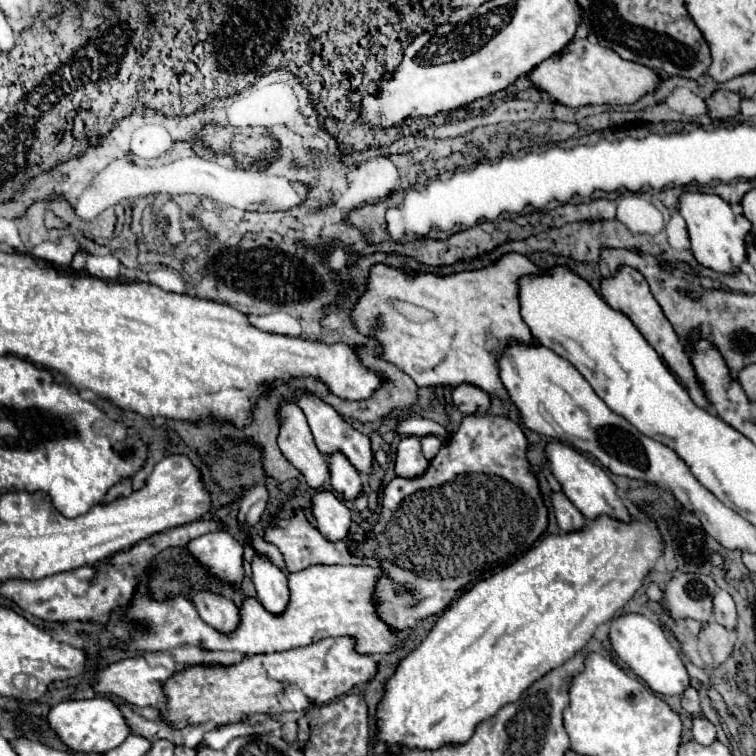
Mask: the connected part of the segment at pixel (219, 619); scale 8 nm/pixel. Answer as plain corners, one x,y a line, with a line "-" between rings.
195,592
193,596
193,604
199,616
209,626
213,626
221,634
231,634
237,630
239,610
231,600
225,600
223,596
211,592

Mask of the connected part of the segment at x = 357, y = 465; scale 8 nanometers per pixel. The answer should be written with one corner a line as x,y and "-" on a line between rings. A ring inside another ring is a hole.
297,392
297,400
299,400
299,408
303,410
309,426
311,426
311,432
315,436
315,444
319,448
319,452
323,456
331,456
335,452
341,452
351,464
353,468
359,472
359,474
367,474
367,456
369,456
369,450
371,450
371,442
365,434
353,430
337,412
335,408
331,408
329,404
321,402
319,398
315,398
313,394
307,394
307,392

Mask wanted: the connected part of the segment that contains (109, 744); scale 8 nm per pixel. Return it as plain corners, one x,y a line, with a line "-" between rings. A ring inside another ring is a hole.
91,698
91,700
65,700
59,702
57,706
51,708
49,716
49,726
51,730
75,752
85,752
85,754
105,754
111,748
117,748
129,734
131,728
125,722
121,710
111,698

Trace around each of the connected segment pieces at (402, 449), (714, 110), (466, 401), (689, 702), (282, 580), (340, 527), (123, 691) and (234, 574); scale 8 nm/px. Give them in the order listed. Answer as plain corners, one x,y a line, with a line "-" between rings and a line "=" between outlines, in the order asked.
407,436
397,446
395,474
401,478
417,478
425,474
429,462
421,454
421,442
417,436
=
717,90
713,92
713,96
707,100
707,108
709,108
709,116
717,118
717,120
727,120
739,114
739,104
741,104
741,96
735,92
727,92
727,90
=
461,384
453,390
453,404
463,412
463,414
475,414
483,416
491,408
491,396
483,392
477,386
471,384
=
687,688
683,692
683,710
689,712
693,718
703,718
703,710
701,710
701,704
699,704
699,696
697,696
697,690
695,688
=
257,554
251,562
253,566
253,584
257,588
257,598
269,614
283,614
289,604
287,576
273,566
265,556
=
321,490
313,498
313,516
319,524
319,532
331,540
343,540
349,534
349,508
331,492
=
143,656
137,658
127,658
121,662
115,662
111,666
107,666
105,670
101,670
97,674
97,682
95,682
95,690
99,694
115,694
135,706
165,706
167,704
167,696
163,692
163,684
165,680
169,680
175,672
163,668
163,666
149,666
147,660
=
209,532
203,534
189,544
185,544
187,552
195,558
201,568
231,586
241,586
243,574
243,550
251,546
251,542
237,540
229,532

